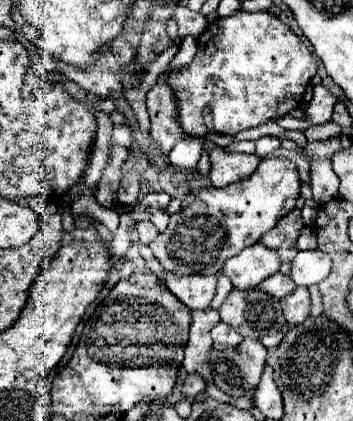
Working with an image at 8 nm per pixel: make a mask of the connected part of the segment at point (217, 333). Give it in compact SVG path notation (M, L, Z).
M219 322L213 326L211 330L211 338L215 342L215 346L237 346L243 338L225 322Z

